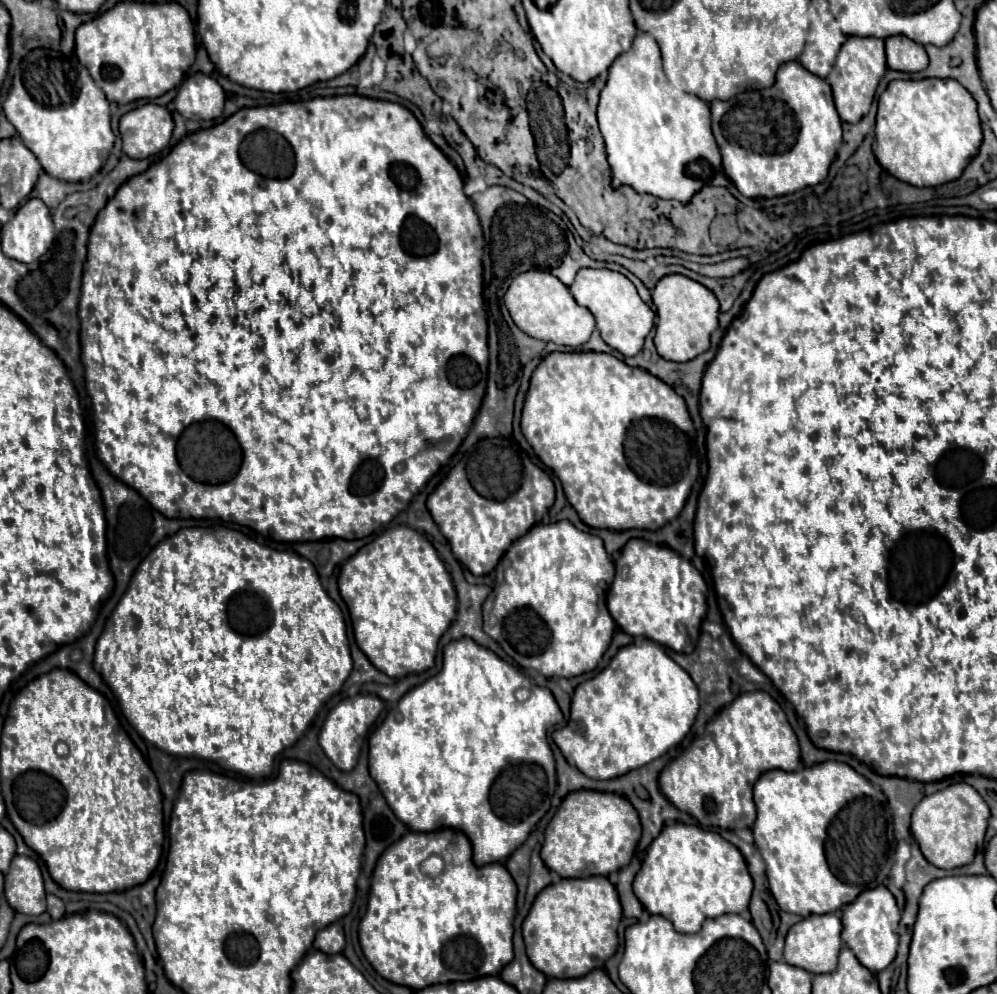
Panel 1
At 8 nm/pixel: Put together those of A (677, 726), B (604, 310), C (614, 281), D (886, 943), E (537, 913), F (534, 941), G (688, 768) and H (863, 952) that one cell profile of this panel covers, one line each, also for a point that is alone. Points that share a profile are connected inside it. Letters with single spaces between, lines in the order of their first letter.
A
B C
D H
E F
G

